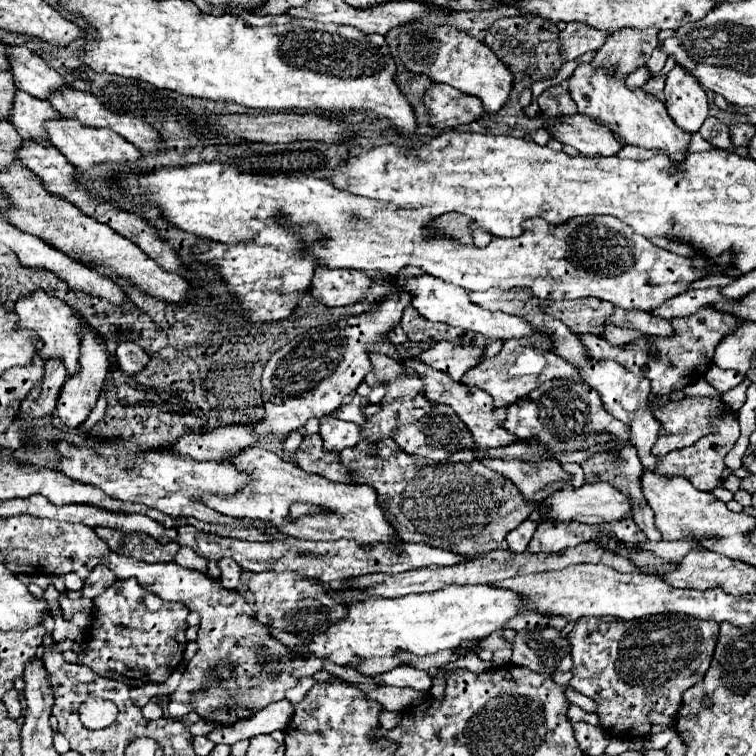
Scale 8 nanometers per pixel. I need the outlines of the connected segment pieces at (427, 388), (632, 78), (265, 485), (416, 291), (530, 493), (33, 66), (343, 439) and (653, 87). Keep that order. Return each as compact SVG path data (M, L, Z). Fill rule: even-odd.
M416 357L400 359L400 363L408 365L416 375L420 375L420 379L424 381L424 397L428 397L428 401L432 401L434 405L438 405L438 403L450 405L454 409L454 413L464 421L464 425L472 433L472 439L474 439L478 451L486 451L486 449L492 449L492 447L504 447L504 445L510 445L510 443L516 441L516 437L500 425L500 421L496 417L496 411L494 411L494 401L488 393L484 393L482 389L476 389L476 387L468 387L460 381L454 381L446 373L440 373L440 371L424 365Z
M640 67L640 69L632 71L632 73L626 77L626 85L628 85L630 89L642 87L650 77L652 77L652 75L650 75L650 69L648 69L648 67Z
M250 447L240 451L236 457L228 459L236 471L242 471L250 477L250 483L234 495L216 495L204 493L200 501L206 501L208 507L232 515L266 521L276 527L280 533L304 539L304 541L334 541L334 539L354 539L358 545L370 547L372 543L396 543L396 533L386 521L382 507L376 501L376 493L370 485L352 485L352 483L332 483L320 475L306 473L294 463L282 461L276 453ZM292 503L312 503L322 509L322 513L312 513L300 517L298 521L290 519Z
M382 273L382 281L388 283L390 287L396 287L402 293L410 293L412 295L412 307L422 317L426 317L428 321L440 321L440 323L446 323L446 325L452 325L452 327L470 329L470 331L476 331L476 333L480 333L488 339L512 339L512 337L520 339L520 337L536 331L528 321L524 321L520 317L514 317L514 315L508 315L508 313L502 313L502 311L488 311L488 309L478 307L476 303L470 301L466 289L444 283L436 277L418 275L418 277L400 279L400 277L392 277L388 273Z
M544 457L540 463L528 461L502 461L502 459L488 459L482 461L490 469L504 473L526 499L532 499L536 491L546 487L552 481L570 481L570 475L560 467L556 459Z
M8 47L8 63L16 87L22 87L22 91L38 99L46 99L54 89L64 87L60 73L48 67L46 61L28 47Z
M334 417L320 419L320 437L324 443L324 451L340 453L346 447L356 447L360 441L360 429L356 423L348 423Z
M654 77L652 81L648 81L648 85L644 85L644 91L652 93L660 101L664 101L664 81L666 81L666 77Z

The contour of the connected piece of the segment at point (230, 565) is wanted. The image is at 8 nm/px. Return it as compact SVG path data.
M218 561L218 567L220 567L220 581L226 589L238 589L240 585L240 577L242 577L242 571L240 567L234 563L234 561Z

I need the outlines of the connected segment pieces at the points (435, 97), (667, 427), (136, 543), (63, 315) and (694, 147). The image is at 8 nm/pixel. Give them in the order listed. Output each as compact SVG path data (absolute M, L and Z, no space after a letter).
M432 83L422 97L422 103L426 105L434 129L454 129L456 125L476 121L484 113L482 103L476 97L464 95L444 83Z
M684 397L680 401L668 401L666 405L658 405L654 401L650 401L650 409L654 413L654 417L658 417L660 421L660 437L658 437L658 443L654 445L652 453L654 457L658 455L666 455L670 451L676 451L676 449L684 449L684 447L690 447L692 443L696 443L700 437L708 435L708 433L716 433L716 427L714 427L714 421L724 417L726 413L732 413L734 417L738 415L738 411L734 411L732 407L728 407L722 397Z
M94 527L96 535L106 541L106 545L120 555L130 555L136 559L144 559L148 563L156 561L172 561L180 545L170 542L167 545L158 543L156 539L148 537L146 533L124 533L110 527Z
M36 289L34 293L30 293L28 297L22 297L16 301L14 305L14 313L18 315L18 327L20 329L30 329L38 335L38 339L42 341L42 347L38 349L38 353L46 359L50 357L60 357L68 369L68 375L76 373L78 369L78 357L80 357L80 341L78 341L78 329L80 329L80 319L74 317L72 309L56 297L46 295L42 289Z
M695 133L692 135L688 152L694 153L694 152L702 152L702 151L708 151L712 146L708 143L708 141L704 140L704 138L700 135L700 133Z

